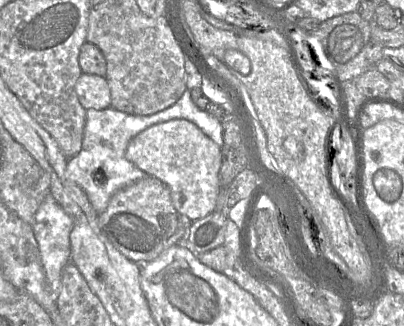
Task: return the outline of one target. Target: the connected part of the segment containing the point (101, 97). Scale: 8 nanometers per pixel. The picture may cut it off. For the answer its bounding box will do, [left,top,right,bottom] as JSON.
[75,72,111,110]

